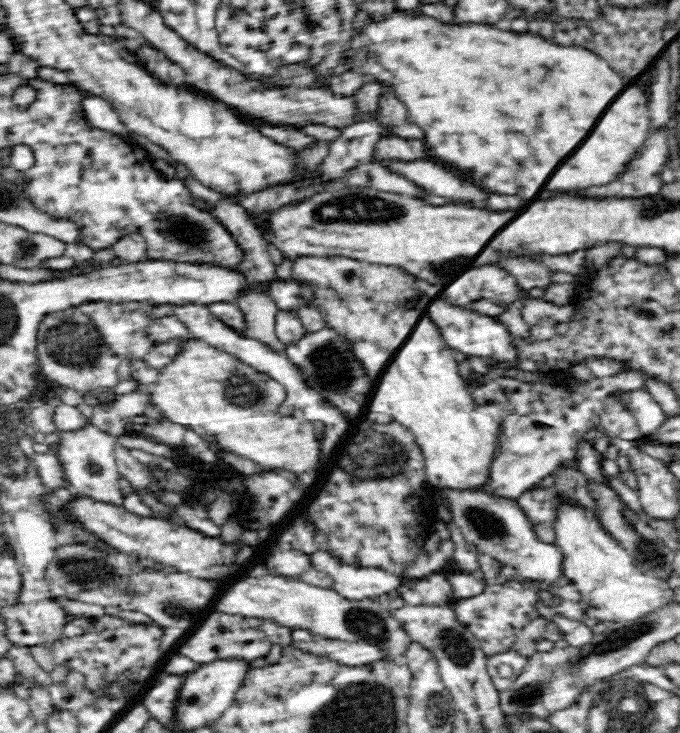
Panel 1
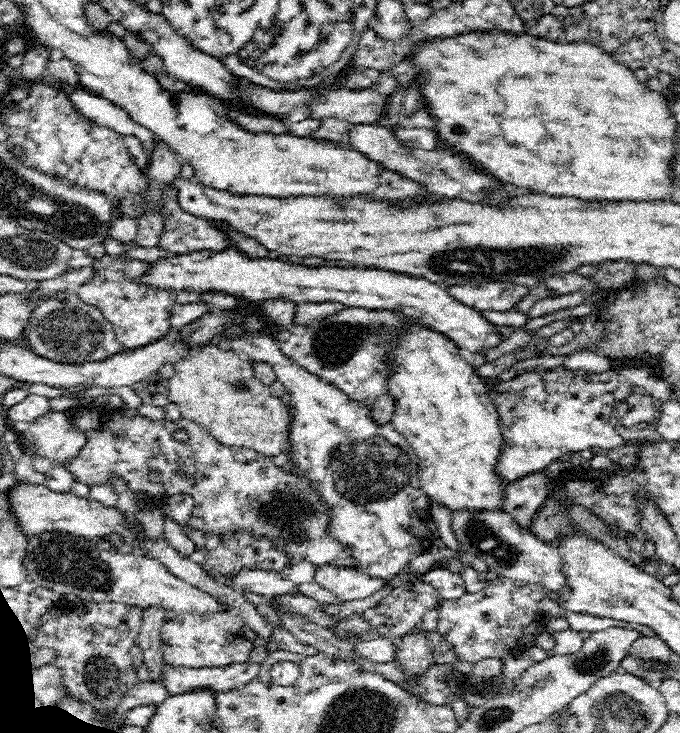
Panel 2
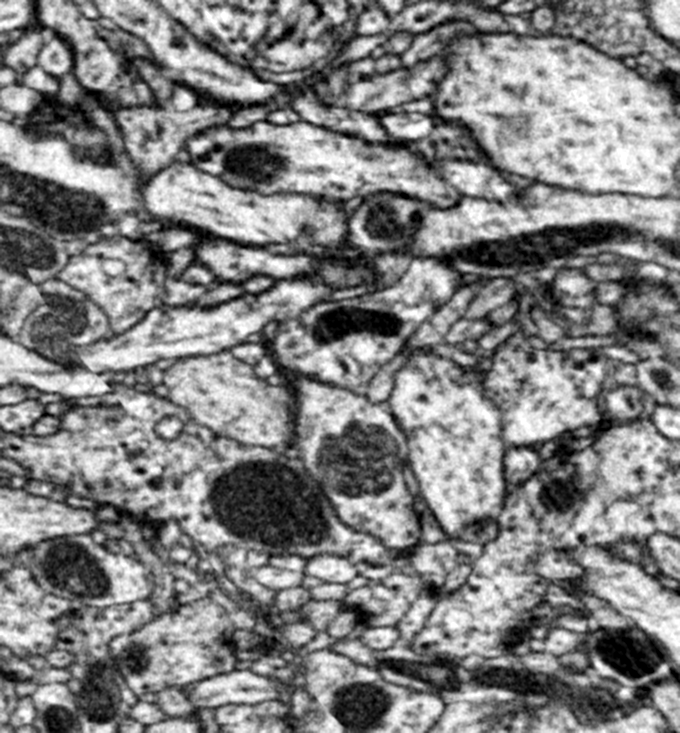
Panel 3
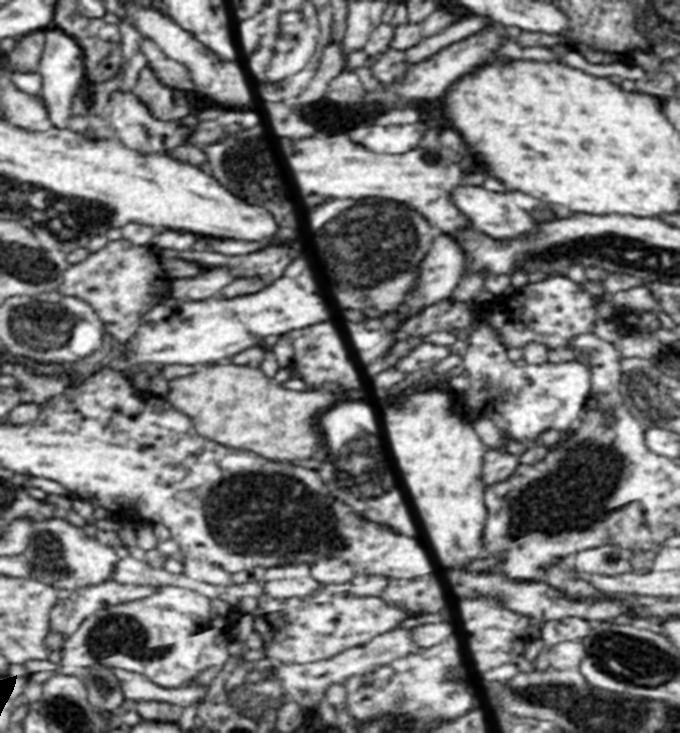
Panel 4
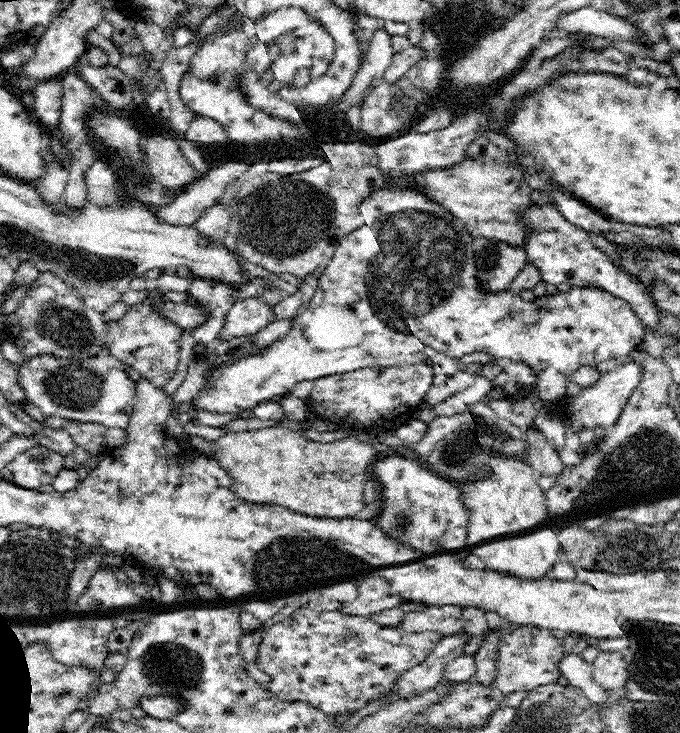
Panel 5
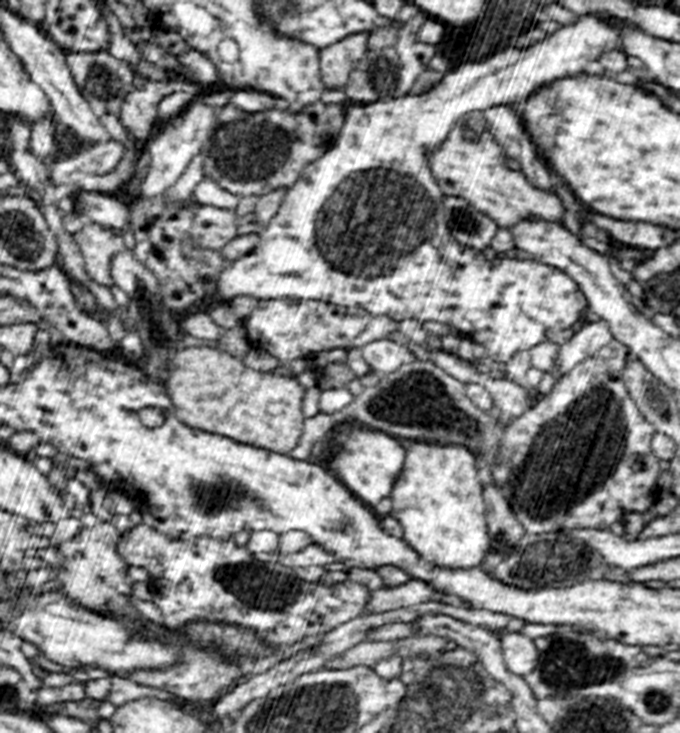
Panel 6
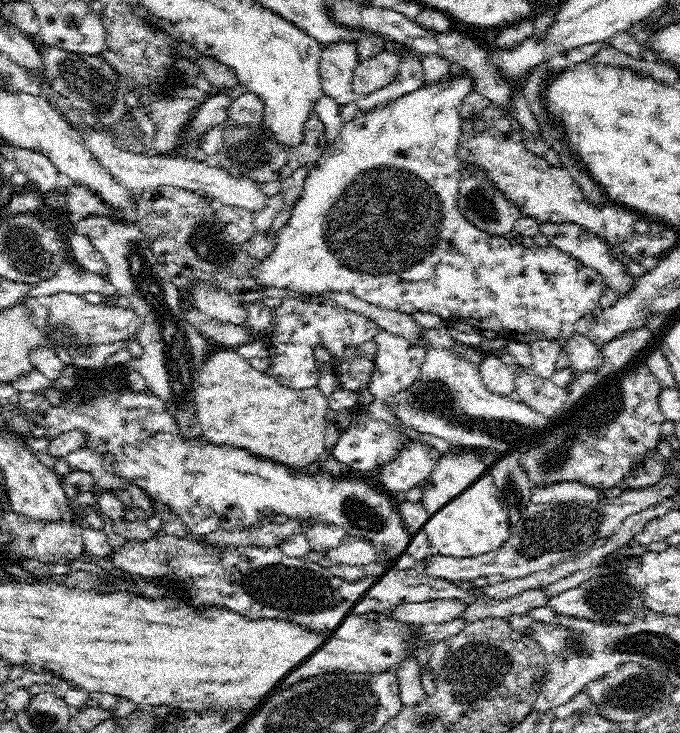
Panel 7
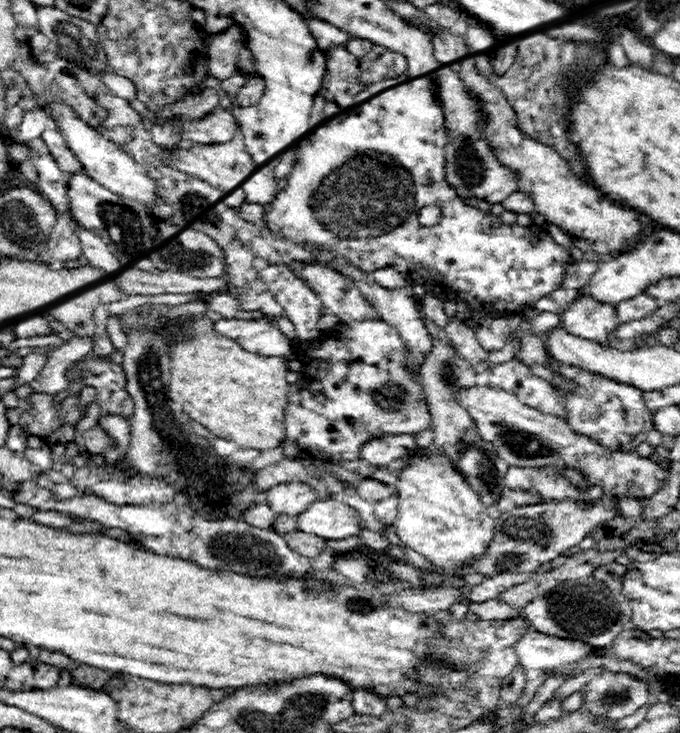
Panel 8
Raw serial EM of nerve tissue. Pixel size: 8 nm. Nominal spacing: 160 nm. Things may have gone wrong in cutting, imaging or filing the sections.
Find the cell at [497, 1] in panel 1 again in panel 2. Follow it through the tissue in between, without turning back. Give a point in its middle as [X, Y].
[485, 11]

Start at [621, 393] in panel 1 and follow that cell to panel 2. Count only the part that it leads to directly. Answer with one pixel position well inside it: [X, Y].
[674, 425]

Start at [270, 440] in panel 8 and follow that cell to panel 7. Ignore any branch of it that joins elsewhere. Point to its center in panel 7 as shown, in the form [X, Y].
[236, 405]

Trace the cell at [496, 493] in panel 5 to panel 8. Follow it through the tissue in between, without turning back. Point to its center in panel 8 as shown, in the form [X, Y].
[441, 516]

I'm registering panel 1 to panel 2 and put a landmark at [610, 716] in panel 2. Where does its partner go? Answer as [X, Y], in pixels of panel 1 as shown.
[621, 714]

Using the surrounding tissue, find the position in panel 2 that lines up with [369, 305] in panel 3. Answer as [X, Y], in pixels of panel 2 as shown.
[376, 314]

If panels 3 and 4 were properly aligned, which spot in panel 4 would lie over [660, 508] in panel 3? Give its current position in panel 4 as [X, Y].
[674, 515]

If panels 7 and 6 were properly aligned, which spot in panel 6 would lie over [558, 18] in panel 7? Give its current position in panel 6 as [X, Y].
[558, 34]

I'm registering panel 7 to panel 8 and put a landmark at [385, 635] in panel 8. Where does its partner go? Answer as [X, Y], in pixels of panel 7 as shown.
[413, 640]

